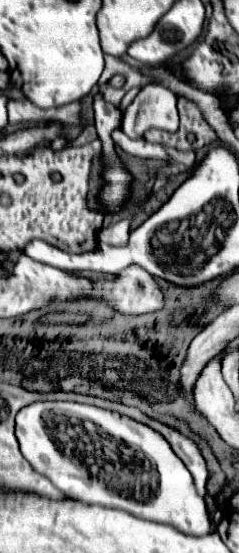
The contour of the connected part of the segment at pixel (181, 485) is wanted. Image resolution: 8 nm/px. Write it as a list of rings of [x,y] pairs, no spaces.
[[[37,401],[17,413],[17,439],[33,469],[71,499],[123,509],[145,521],[177,527],[177,531],[193,537],[209,535],[213,527],[189,469],[173,453],[167,439],[145,423],[93,405]]]

